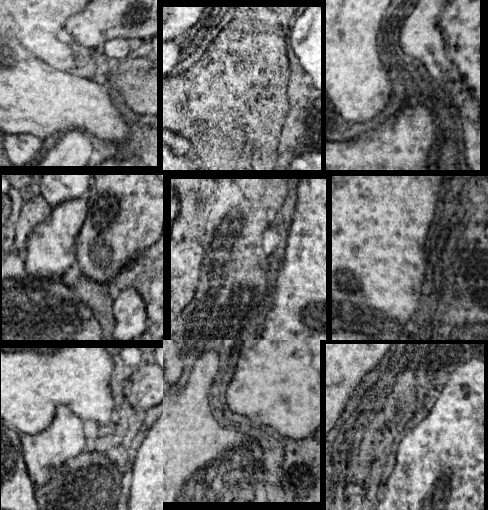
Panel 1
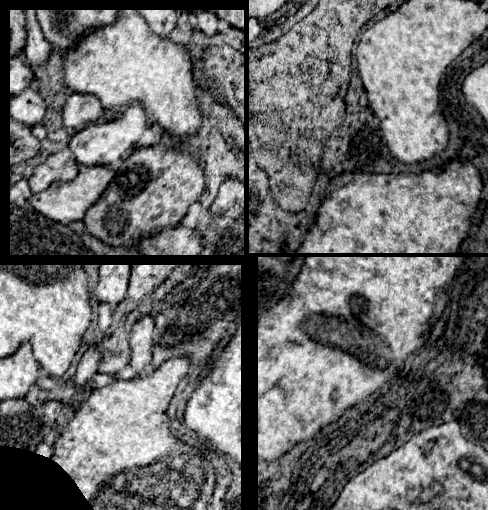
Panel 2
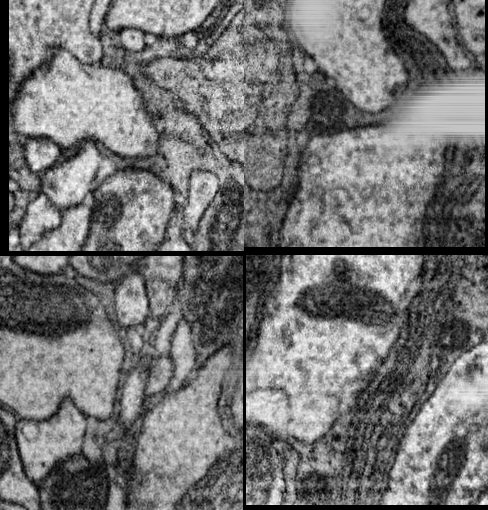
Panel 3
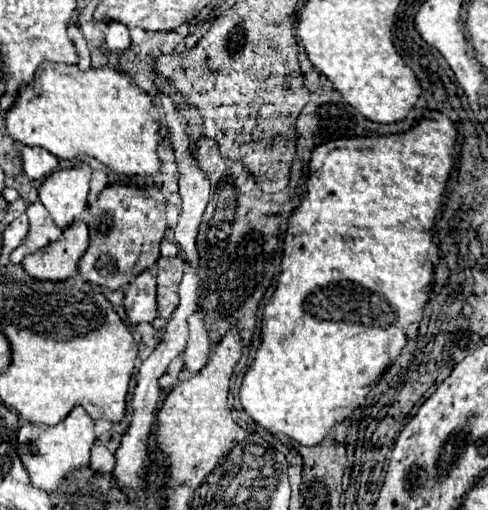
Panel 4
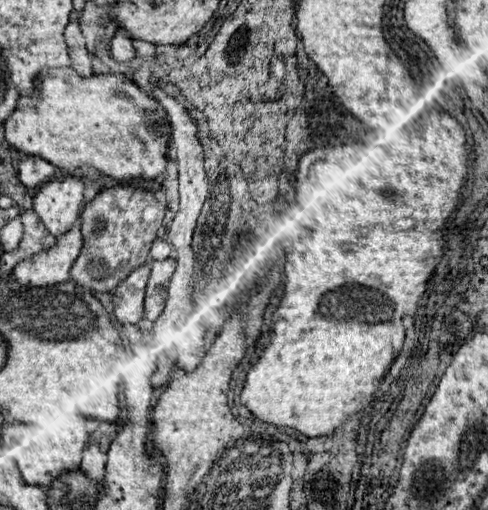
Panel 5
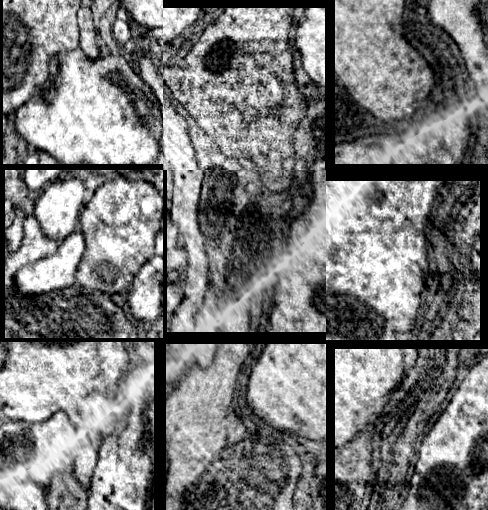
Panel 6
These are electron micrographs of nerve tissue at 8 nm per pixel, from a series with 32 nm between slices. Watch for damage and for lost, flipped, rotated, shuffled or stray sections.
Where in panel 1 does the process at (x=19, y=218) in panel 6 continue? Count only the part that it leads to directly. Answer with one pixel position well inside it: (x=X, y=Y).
(x=35, y=353)

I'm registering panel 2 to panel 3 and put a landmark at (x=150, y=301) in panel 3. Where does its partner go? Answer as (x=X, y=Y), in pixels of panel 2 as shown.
(x=132, y=283)

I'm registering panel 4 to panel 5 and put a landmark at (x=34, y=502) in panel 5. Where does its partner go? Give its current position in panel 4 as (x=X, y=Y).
(x=42, y=509)

